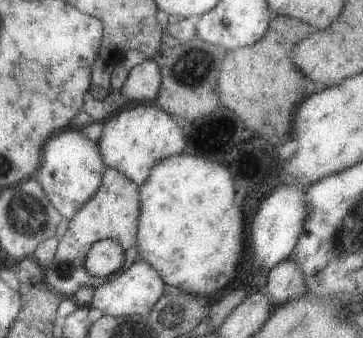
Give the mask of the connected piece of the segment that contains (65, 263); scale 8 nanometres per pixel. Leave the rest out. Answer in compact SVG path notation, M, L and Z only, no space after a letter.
M107 167L102 174L102 186L69 221L68 230L59 240L58 249L54 258L52 258L53 265L44 268L47 286L65 298L74 299L75 293L80 288L86 286L96 290L102 283L105 283L108 278L96 278L84 268L84 258L80 253L82 247L90 248L92 244L100 240L114 240L122 246L122 250L124 250L122 270L139 261L136 244L139 217L140 194L138 194L138 185L124 177L124 174L121 174L118 170Z

